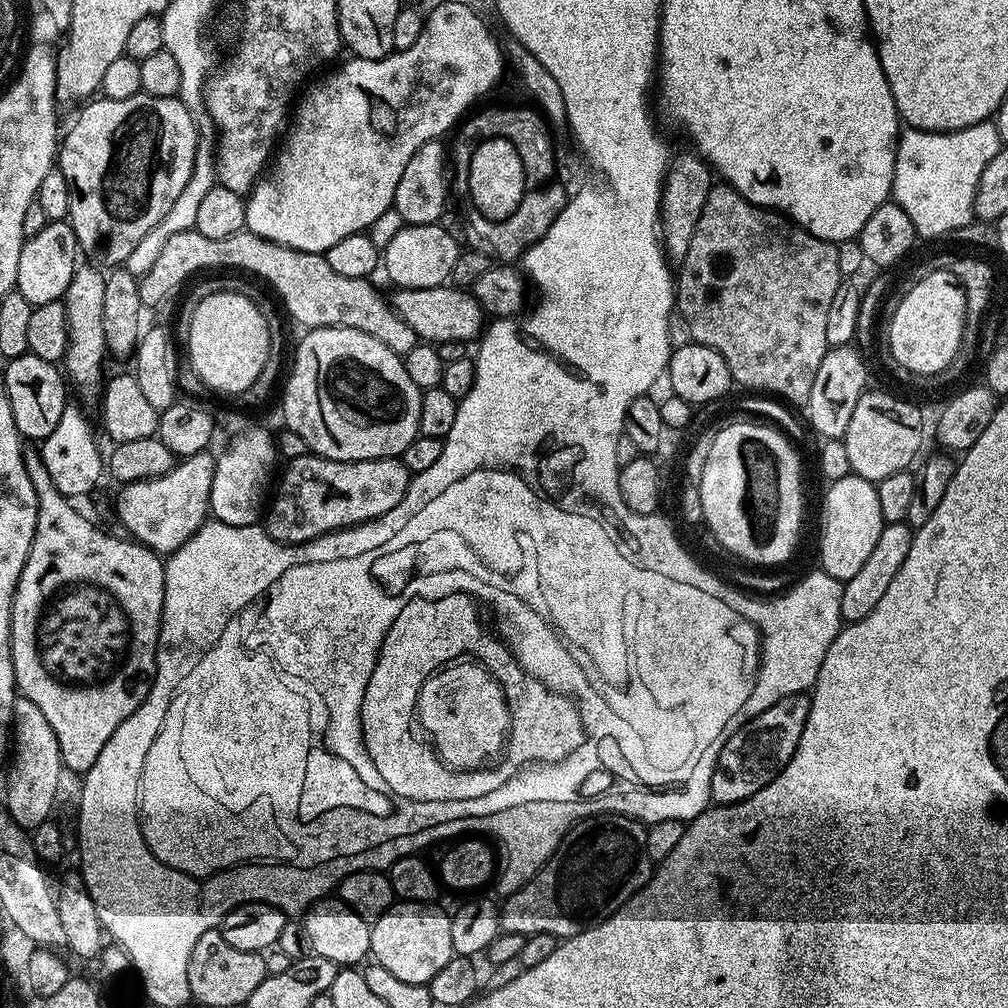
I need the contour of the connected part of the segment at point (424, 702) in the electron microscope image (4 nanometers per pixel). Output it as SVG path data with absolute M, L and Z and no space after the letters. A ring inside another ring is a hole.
M453 662L435 672L422 686L416 703L415 719L420 719L431 747L443 764L453 770L482 769L505 751L512 719L502 686L479 662Z

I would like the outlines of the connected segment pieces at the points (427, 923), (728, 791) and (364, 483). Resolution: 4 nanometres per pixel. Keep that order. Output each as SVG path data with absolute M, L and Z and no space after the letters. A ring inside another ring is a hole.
M397 903L371 921L371 959L386 966L386 970L402 978L402 982L428 985L434 974L438 974L454 955L450 942L451 925L451 915L447 911L439 912L432 904Z
M803 692L790 694L774 706L762 710L753 720L745 720L744 725L722 746L720 757L716 759L716 769L706 789L713 805L737 804L762 790L786 767L806 726L806 718L812 709L812 701Z
M305 454L287 461L288 469L280 480L280 493L272 504L266 531L273 540L287 542L289 545L302 544L324 536L327 532L338 532L362 524L365 520L375 520L402 502L410 483L410 473L399 459L386 460L327 460L325 456Z

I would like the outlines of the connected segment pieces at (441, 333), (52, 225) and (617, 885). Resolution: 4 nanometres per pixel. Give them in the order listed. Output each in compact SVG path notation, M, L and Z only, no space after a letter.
M456 286L439 288L396 288L390 296L392 309L410 325L417 338L439 346L446 342L475 341L486 324L486 313L471 291Z
M49 220L46 226L42 226L42 230L38 230L38 234L25 239L22 254L18 254L18 278L15 291L20 292L22 298L26 298L26 302L30 302L34 306L55 300L63 301L64 292L70 286L72 275L78 267L76 256L78 257L78 245L72 225L67 220Z
M601 814L580 820L564 835L560 845L544 867L512 893L499 905L501 932L513 932L523 936L534 934L554 934L557 938L567 938L578 934L584 928L613 916L619 908L631 901L652 878L654 862L646 850L647 827L633 816Z

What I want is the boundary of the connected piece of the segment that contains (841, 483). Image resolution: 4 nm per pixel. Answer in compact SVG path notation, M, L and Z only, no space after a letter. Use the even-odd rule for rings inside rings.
M855 474L831 481L824 492L824 513L820 516L820 564L827 576L845 581L854 578L878 543L885 522L878 507L876 484Z

